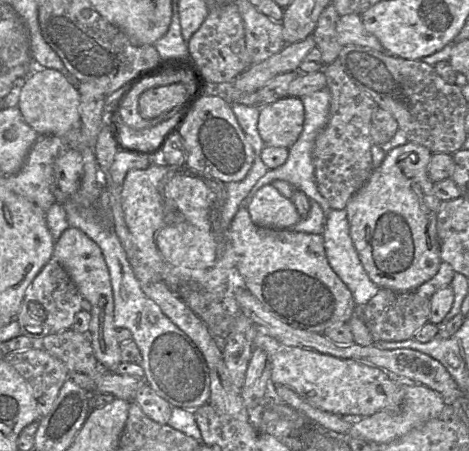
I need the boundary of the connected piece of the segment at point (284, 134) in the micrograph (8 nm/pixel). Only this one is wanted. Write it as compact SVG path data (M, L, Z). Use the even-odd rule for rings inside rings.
M286 96L260 107L258 132L267 146L290 148L303 124L304 107L299 97Z

